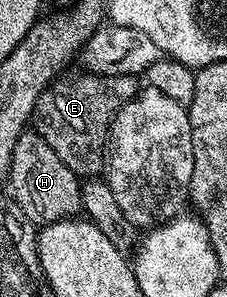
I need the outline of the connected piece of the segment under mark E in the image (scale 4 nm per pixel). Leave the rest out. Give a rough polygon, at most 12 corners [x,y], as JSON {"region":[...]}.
{"region":[[133,75],[59,78],[33,130],[79,177],[103,166]]}

